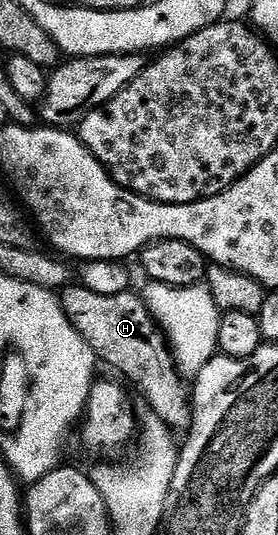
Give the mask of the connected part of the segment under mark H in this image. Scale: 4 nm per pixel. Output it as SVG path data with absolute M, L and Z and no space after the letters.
M68 284L61 291L61 301L69 324L73 324L85 344L93 348L96 359L124 374L145 398L148 409L166 423L168 429L177 432L189 430L191 401L188 383L186 386L169 343L142 297L135 292L101 296L88 286Z

